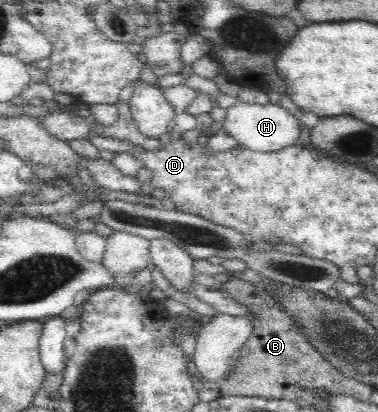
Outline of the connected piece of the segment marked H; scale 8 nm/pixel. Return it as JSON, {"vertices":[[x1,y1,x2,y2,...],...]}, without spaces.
{"vertices":[[238,102,227,109,227,118,223,127,240,147,247,147,255,152,272,153,282,148,297,145,302,124,286,108,279,103,249,104]]}

